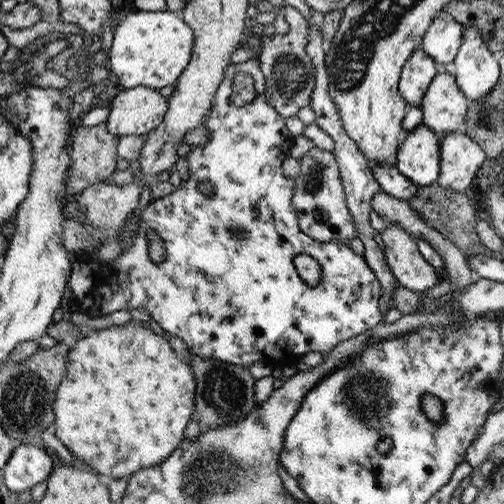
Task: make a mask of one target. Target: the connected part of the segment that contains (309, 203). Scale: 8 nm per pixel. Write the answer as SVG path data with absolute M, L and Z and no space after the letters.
M314 146L301 158L301 161L300 171L294 179L296 192L293 198L301 230L319 242L336 241L349 246L354 238L358 238L358 227L349 209L348 197L341 179L340 164L336 161L336 156L330 151Z

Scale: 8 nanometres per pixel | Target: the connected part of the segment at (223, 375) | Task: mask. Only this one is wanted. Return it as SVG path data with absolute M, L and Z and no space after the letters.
M190 353L190 364L194 366L194 374L197 375L197 418L201 430L210 430L210 428L241 421L257 408L258 402L254 398L257 380L252 378L246 366L227 363L215 358L204 358L194 353Z

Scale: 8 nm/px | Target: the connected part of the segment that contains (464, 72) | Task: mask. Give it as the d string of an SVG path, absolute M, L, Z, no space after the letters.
M476 26L464 28L464 43L450 68L461 90L472 102L486 98L500 80L498 55L486 47L482 30Z

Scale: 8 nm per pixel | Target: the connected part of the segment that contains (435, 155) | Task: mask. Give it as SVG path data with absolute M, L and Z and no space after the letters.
M420 124L403 135L402 154L397 154L396 167L415 185L434 184L441 176L441 144L428 125Z

